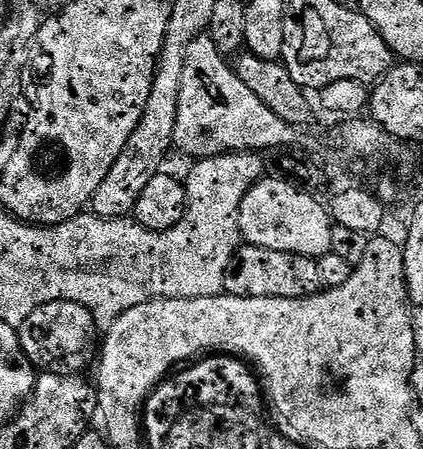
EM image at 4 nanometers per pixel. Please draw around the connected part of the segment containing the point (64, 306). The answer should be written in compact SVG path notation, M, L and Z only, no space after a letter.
M65 299L36 307L34 313L19 324L18 334L24 355L33 367L44 373L84 373L98 355L96 319L82 305L67 303Z

